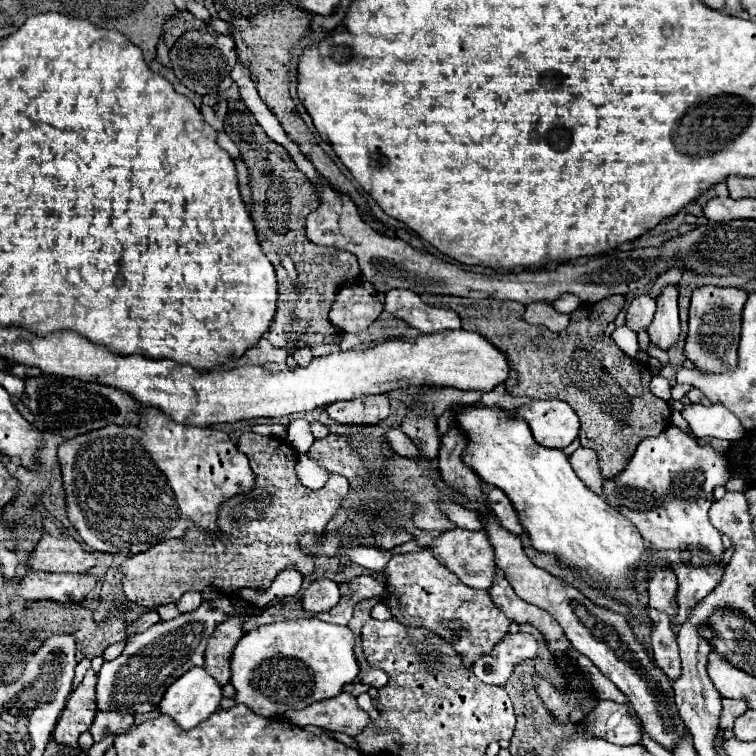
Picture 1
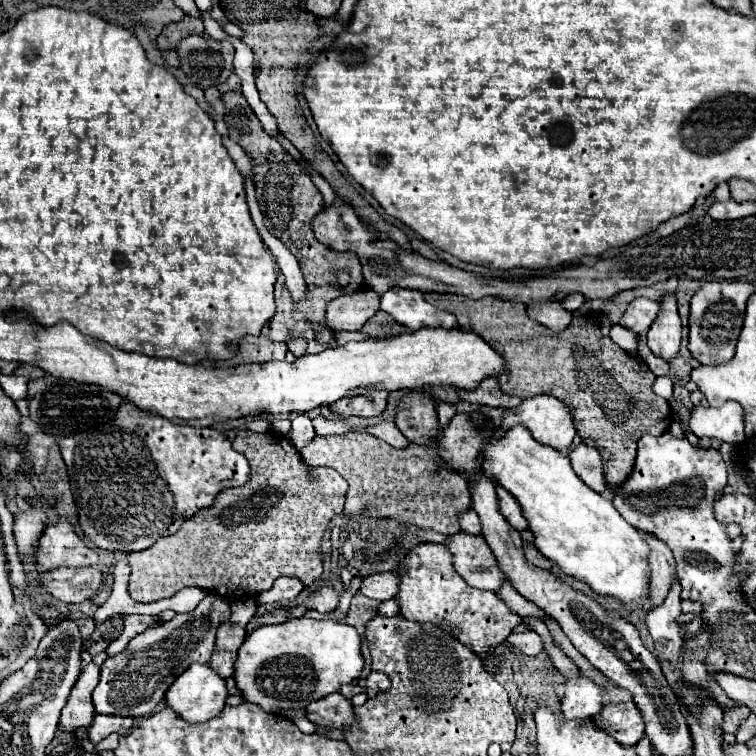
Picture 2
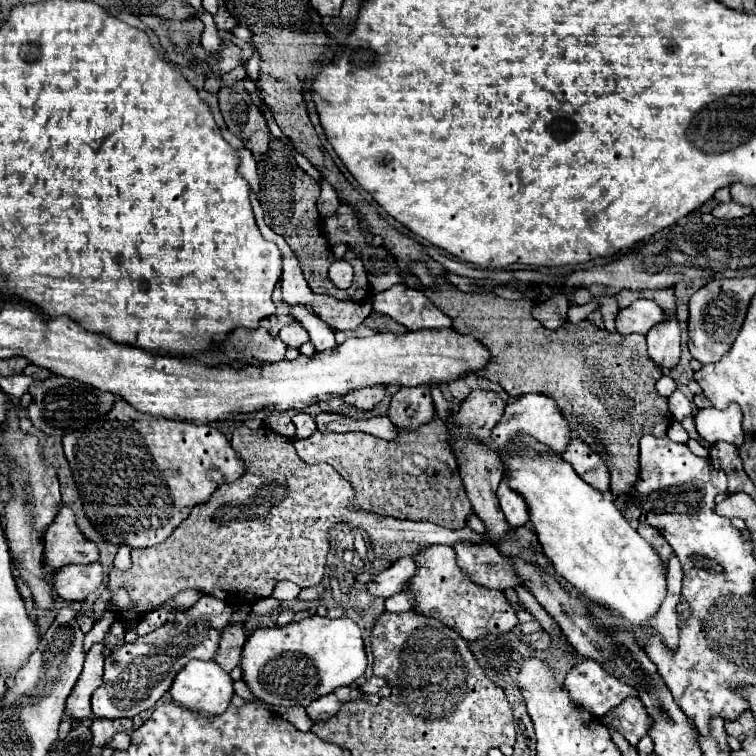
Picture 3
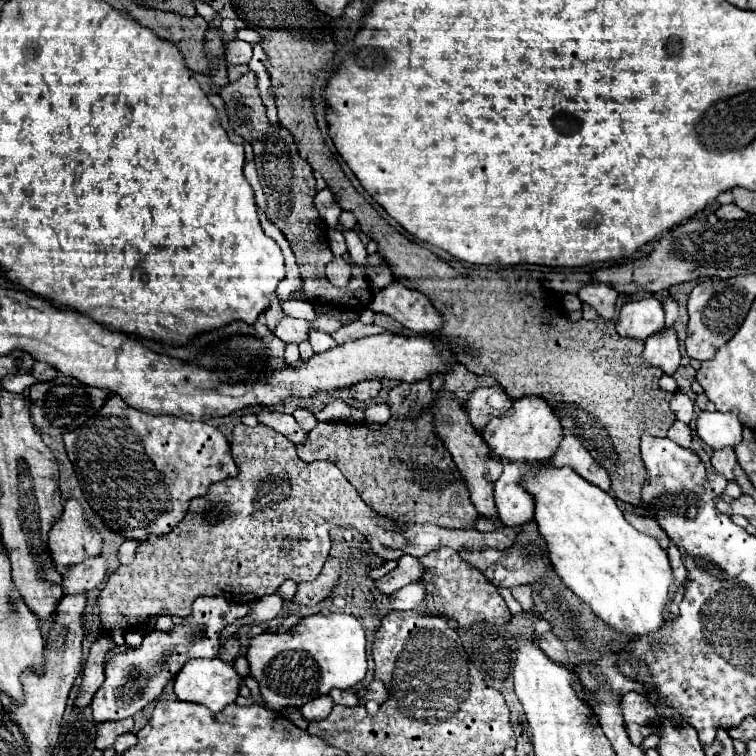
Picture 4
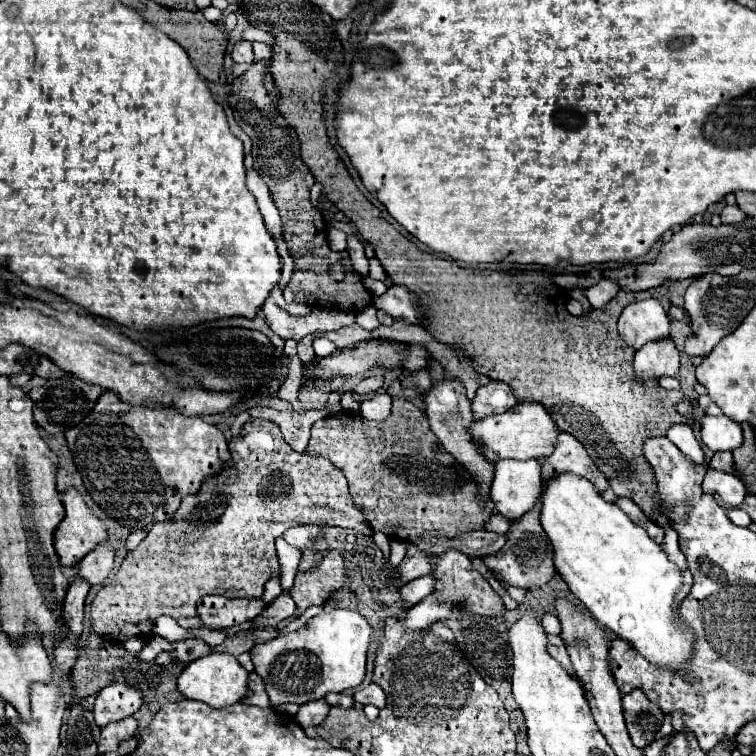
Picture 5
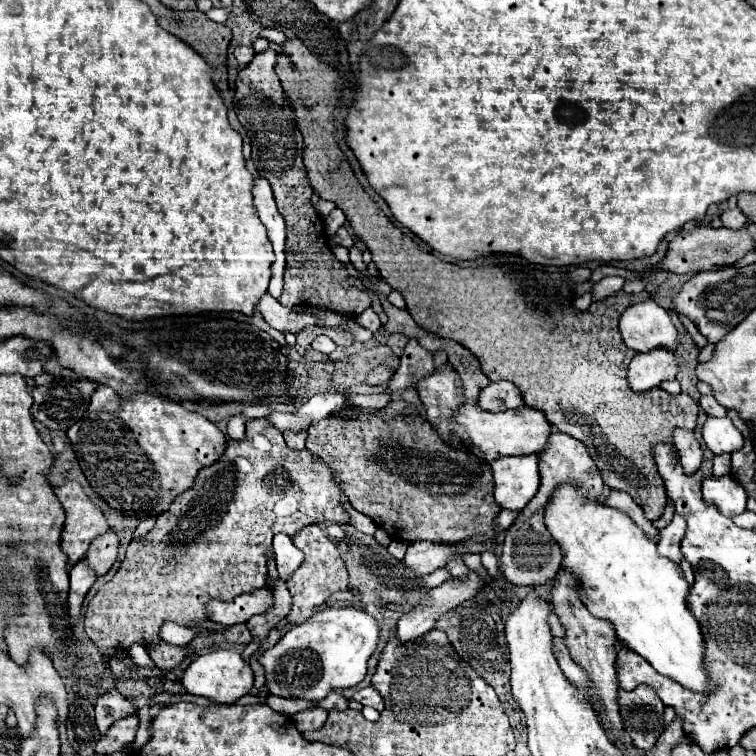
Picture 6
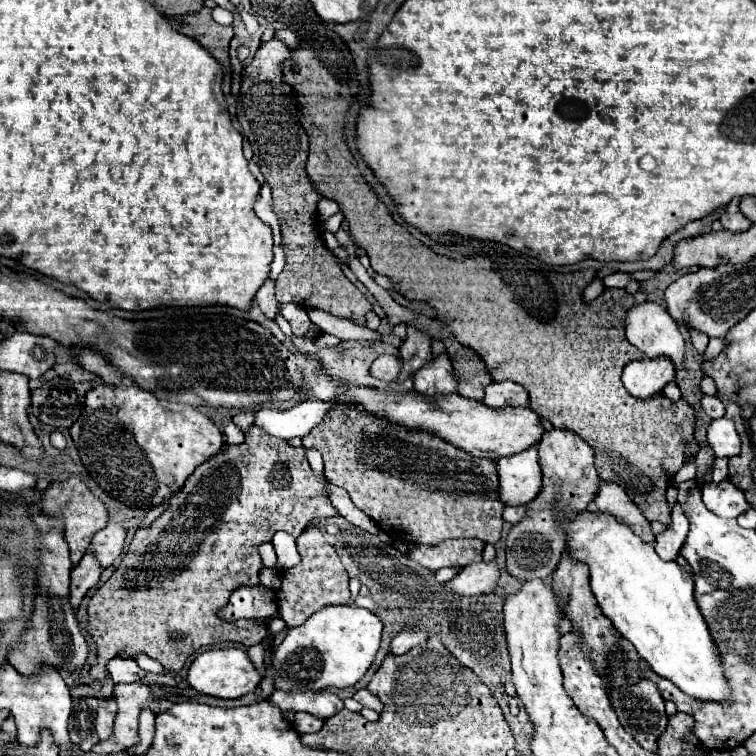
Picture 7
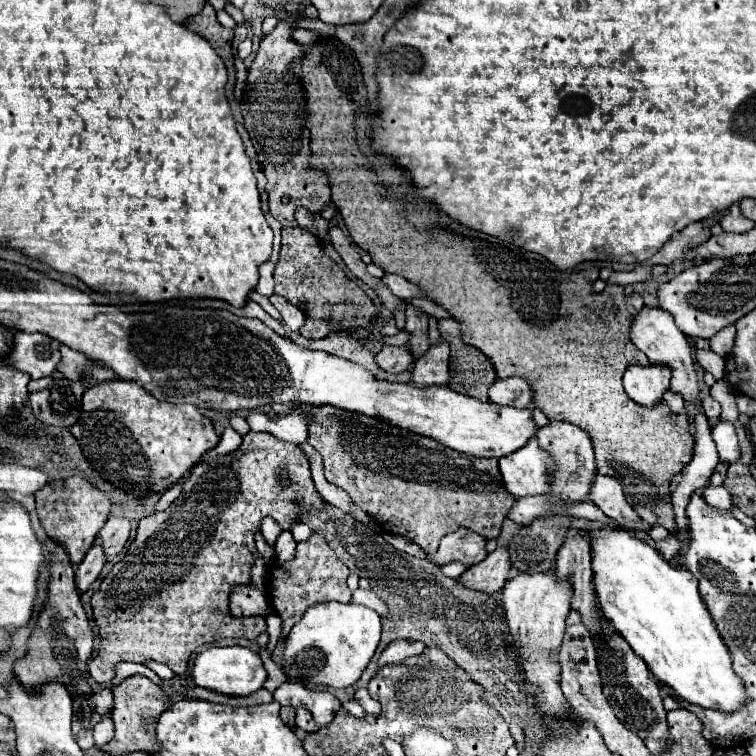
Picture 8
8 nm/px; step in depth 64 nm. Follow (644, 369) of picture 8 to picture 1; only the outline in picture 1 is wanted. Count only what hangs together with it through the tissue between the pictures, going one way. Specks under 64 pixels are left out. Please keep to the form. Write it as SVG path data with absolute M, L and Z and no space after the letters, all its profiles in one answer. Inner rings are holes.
M666 286L656 296L658 310L654 314L652 324L648 326L650 340L660 346L662 350L668 350L680 334L680 320L678 320L678 286Z

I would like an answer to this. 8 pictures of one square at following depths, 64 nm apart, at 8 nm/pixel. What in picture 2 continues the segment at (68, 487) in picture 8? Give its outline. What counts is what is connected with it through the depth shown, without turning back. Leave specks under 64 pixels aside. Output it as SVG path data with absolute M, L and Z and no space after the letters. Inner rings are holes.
M66 520L44 530L36 552L38 572L56 568L84 568L96 564L98 554L74 534L72 526Z

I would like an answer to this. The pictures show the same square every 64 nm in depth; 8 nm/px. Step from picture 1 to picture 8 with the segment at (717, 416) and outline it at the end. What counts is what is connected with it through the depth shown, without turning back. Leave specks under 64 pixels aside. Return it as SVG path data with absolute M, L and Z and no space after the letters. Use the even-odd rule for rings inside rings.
M720 420L716 426L710 428L710 432L712 432L712 440L716 442L716 450L722 462L734 462L740 458L738 436L732 422Z

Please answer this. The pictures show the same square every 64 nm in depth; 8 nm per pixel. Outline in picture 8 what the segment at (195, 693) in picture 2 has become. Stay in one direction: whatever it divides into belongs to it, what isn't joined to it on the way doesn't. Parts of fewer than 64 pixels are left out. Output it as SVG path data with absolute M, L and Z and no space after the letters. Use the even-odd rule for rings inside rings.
M242 646L208 648L196 656L192 666L192 680L196 686L214 690L224 696L250 696L262 688L266 680L266 670L262 666L260 656L248 648L242 648Z

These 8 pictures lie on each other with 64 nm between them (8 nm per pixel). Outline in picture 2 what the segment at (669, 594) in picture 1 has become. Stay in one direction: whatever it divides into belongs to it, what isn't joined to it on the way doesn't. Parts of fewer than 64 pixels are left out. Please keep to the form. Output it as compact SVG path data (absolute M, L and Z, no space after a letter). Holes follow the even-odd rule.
M642 534L646 544L650 546L650 568L652 568L652 608L664 604L672 582L676 580L676 564L672 550L656 540L650 534Z

